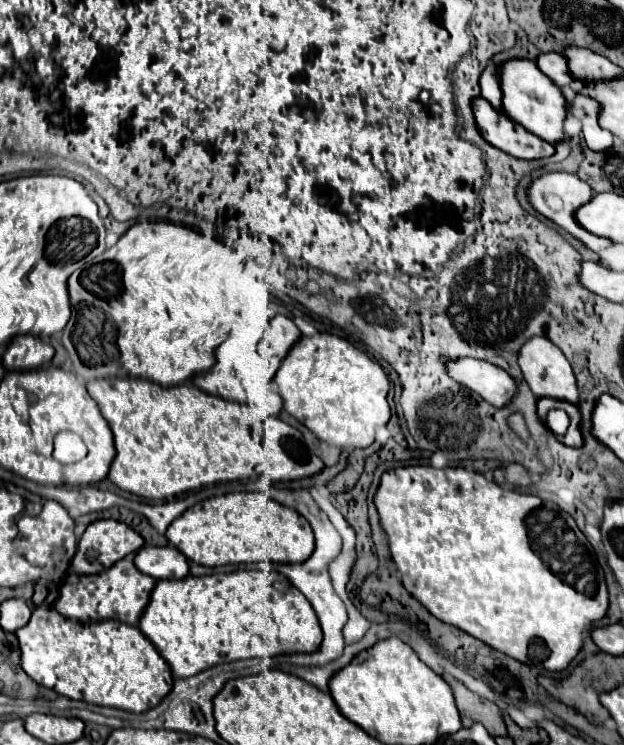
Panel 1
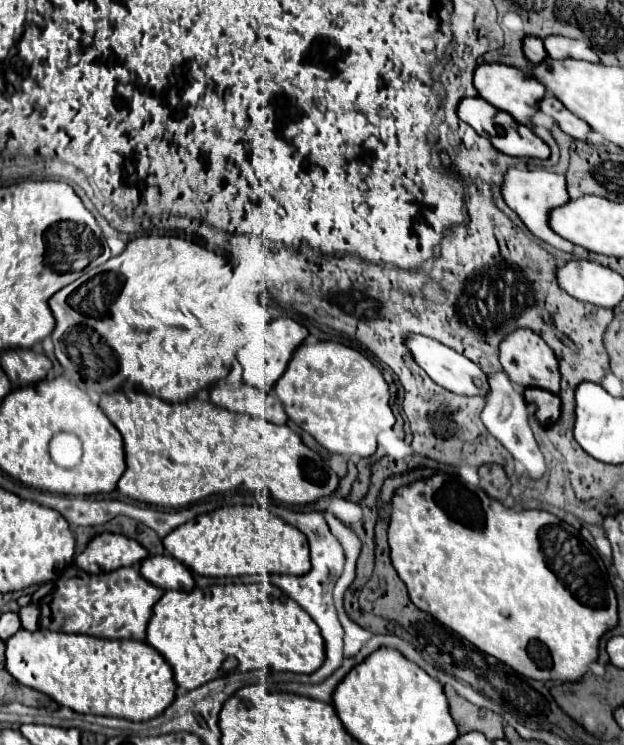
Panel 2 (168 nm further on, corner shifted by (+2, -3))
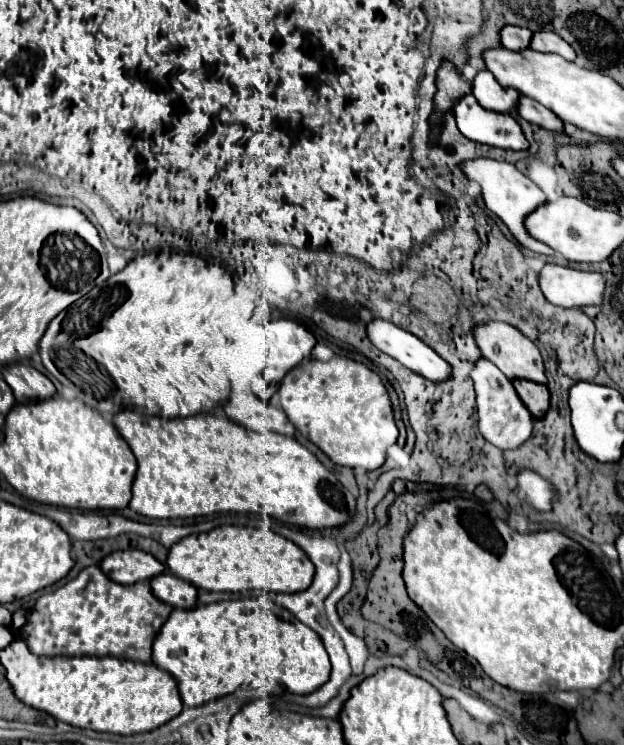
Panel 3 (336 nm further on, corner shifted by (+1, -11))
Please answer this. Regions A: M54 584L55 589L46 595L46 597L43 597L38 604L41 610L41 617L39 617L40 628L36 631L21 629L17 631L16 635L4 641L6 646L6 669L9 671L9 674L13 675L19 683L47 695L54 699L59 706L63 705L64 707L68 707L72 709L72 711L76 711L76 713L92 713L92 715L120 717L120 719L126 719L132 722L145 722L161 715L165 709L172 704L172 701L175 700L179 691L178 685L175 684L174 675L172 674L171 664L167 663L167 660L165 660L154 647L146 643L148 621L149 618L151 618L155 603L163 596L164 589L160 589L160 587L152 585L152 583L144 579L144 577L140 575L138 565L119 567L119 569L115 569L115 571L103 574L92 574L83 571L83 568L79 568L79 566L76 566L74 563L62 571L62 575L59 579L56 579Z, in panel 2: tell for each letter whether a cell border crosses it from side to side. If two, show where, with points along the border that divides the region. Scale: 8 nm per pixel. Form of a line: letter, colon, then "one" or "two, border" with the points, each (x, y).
A: two, border (40, 628), (58, 632), (86, 633), (106, 638), (135, 638), (145, 641)

